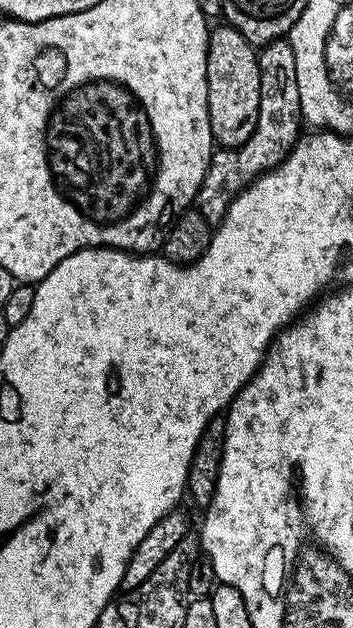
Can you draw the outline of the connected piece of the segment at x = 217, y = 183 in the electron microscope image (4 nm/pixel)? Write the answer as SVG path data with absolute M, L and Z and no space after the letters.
M290 39L274 40L262 45L257 55L261 74L261 106L257 114L257 126L241 146L212 151L205 178L199 187L197 210L212 226L218 225L223 219L237 193L270 168L277 167L291 153L292 146L301 135L301 94L297 94L297 62L293 62Z

